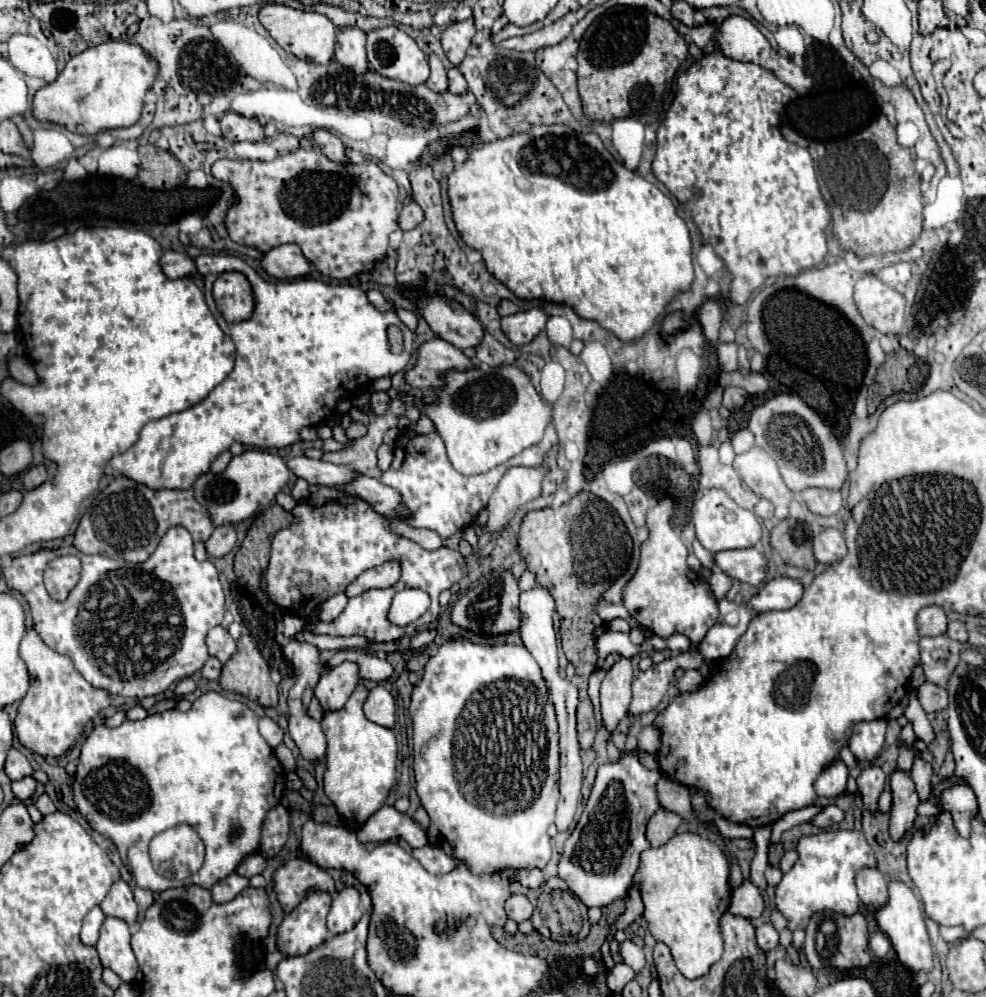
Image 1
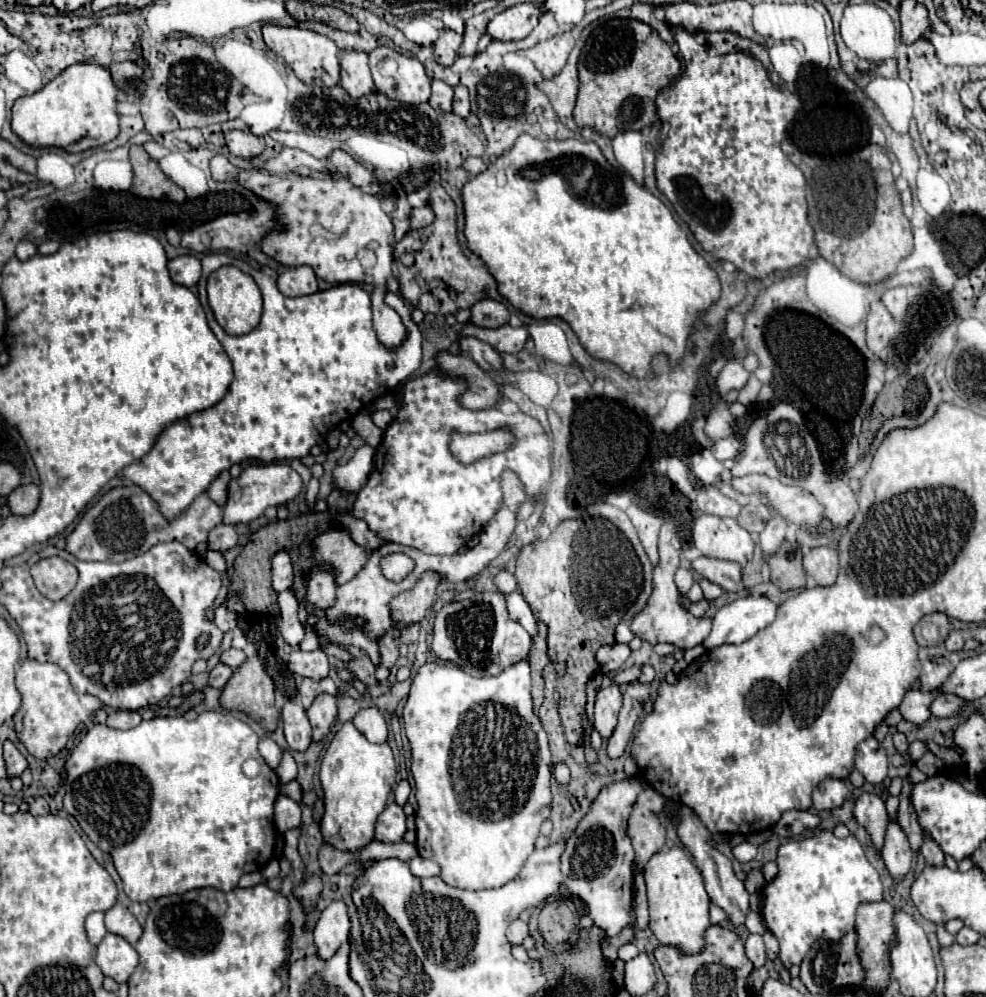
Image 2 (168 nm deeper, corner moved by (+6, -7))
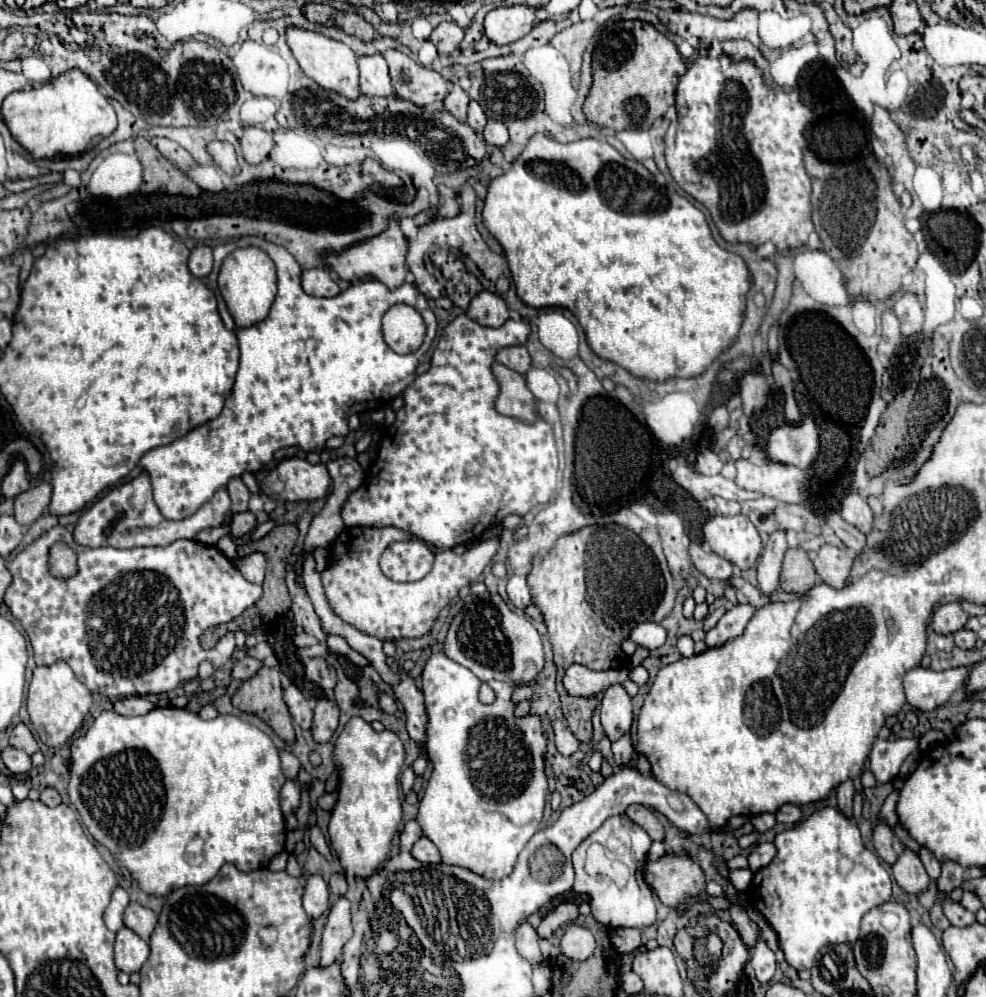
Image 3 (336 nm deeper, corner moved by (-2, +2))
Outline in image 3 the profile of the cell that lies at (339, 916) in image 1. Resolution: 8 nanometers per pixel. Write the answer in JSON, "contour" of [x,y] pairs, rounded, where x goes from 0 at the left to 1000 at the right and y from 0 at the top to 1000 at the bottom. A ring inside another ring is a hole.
{"contour":[[[345,901],[333,917],[333,927],[327,937],[327,957],[325,969],[335,969],[345,961],[347,949],[357,941],[357,925],[355,925],[355,905]]]}

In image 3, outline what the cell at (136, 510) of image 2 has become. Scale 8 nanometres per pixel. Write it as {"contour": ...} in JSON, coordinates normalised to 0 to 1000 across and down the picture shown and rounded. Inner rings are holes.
{"contour":[[[144,473],[140,479],[124,485],[122,489],[112,491],[105,499],[101,499],[95,508],[91,508],[79,522],[75,530],[75,540],[79,546],[89,550],[114,548],[114,550],[138,550],[138,548],[170,548],[183,540],[195,542],[203,532],[223,528],[233,514],[233,497],[231,491],[221,491],[215,502],[211,502],[199,516],[187,522],[170,522],[162,516],[156,499],[152,477]]]}

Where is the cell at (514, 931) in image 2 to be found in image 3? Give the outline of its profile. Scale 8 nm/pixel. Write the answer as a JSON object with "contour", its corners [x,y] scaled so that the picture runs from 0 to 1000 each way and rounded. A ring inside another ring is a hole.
{"contour":[[[535,925],[527,927],[527,931],[523,933],[523,953],[540,969],[548,969],[552,963],[546,949],[546,937]]]}

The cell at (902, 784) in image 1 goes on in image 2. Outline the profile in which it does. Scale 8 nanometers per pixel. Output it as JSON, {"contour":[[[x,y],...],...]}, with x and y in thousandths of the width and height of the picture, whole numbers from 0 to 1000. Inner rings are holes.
{"contour":[[[911,821],[901,823],[901,834],[897,840],[897,850],[895,850],[895,862],[907,882],[915,882],[923,874],[925,852]]]}

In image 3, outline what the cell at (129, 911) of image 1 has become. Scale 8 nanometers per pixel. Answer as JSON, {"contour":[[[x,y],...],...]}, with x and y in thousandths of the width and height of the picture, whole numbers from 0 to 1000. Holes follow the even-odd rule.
{"contour":[[[132,905],[132,909],[126,915],[126,927],[150,945],[152,937],[156,935],[156,931],[160,927],[160,919],[152,911],[148,911],[140,905]]]}

